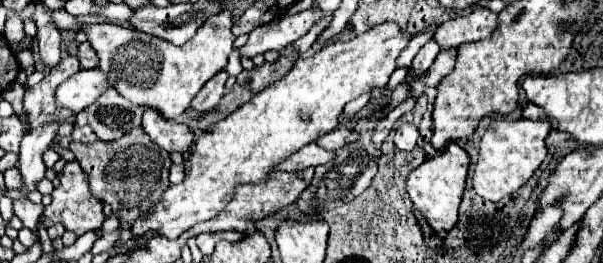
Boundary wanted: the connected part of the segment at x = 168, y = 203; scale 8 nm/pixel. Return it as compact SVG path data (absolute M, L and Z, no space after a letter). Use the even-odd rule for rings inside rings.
M381 23L379 27L373 27L371 31L357 35L351 41L335 41L333 45L317 51L313 57L297 59L293 69L281 81L257 93L251 101L247 101L237 111L221 119L217 125L213 125L195 141L195 145L191 147L183 163L185 181L181 185L171 185L163 193L163 199L153 207L153 211L147 217L141 217L133 225L133 235L139 237L145 231L153 229L153 231L159 231L161 235L167 235L169 239L177 239L183 231L191 229L193 225L201 221L209 221L215 215L219 215L229 203L229 199L233 197L235 185L265 181L267 175L273 171L273 165L287 159L291 153L299 151L303 145L313 143L319 135L337 127L337 117L343 111L345 103L369 91L371 87L385 87L391 73L395 71L395 61L399 53L407 47L407 43L409 43L409 35L403 35L395 23ZM303 115L307 115L309 121L303 121L301 119Z

